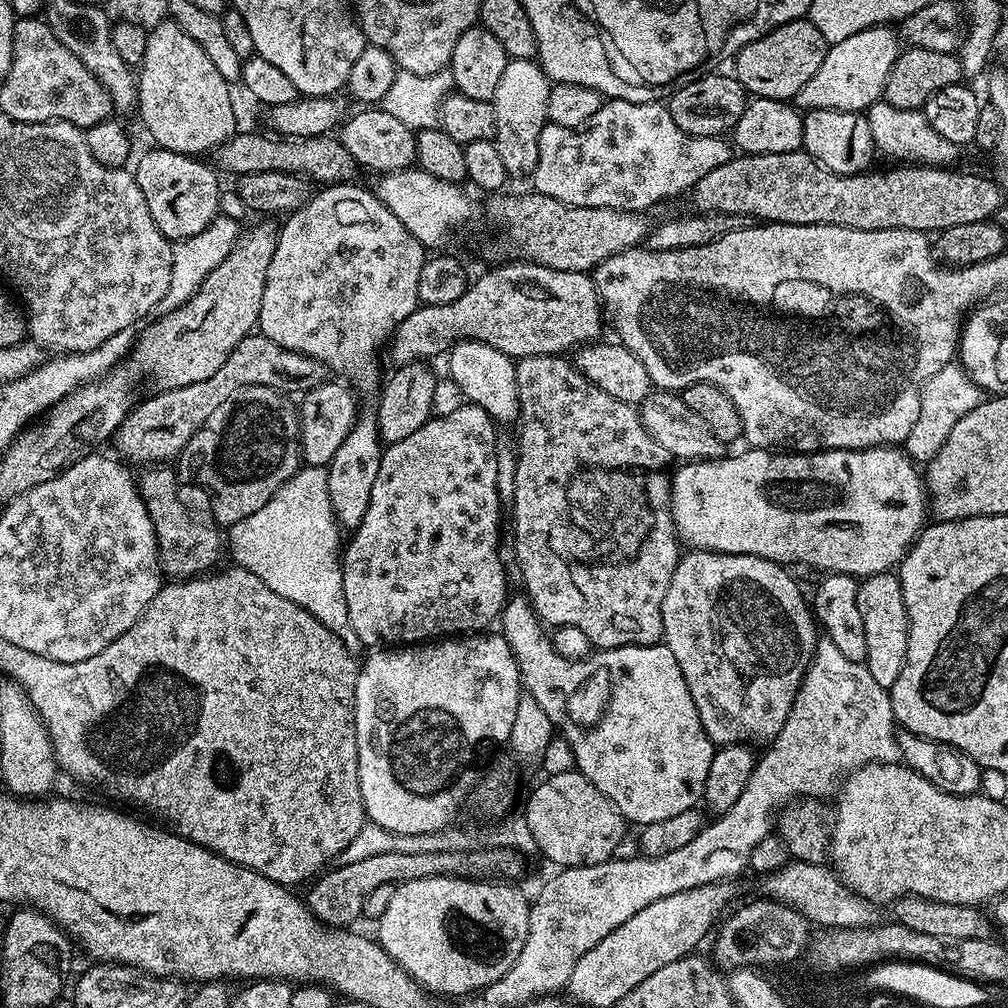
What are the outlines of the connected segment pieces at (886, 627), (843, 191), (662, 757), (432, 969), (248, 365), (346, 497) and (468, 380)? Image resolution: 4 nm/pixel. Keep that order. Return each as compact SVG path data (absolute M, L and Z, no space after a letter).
M889 570L863 577L858 583L858 610L862 614L862 627L866 630L866 658L863 665L870 670L870 678L874 678L874 682L878 682L878 686L890 690L894 686L894 682L898 682L898 674L902 674L908 645L908 611L906 602L902 598L899 575L895 571Z
M799 150L778 154L736 154L722 166L710 170L706 178L695 184L690 199L696 203L700 214L726 216L756 216L757 221L769 224L833 224L858 230L918 230L939 234L954 226L966 226L966 222L992 220L998 209L1005 207L1005 189L995 179L979 176L976 172L951 172L948 166L896 166L890 172L869 170L859 176L843 176L831 172L813 156Z
M513 595L505 603L502 613L502 635L509 644L510 650L516 656L517 665L520 668L523 687L527 695L532 696L542 710L549 715L550 722L555 731L570 742L576 759L575 771L580 772L594 785L600 793L607 798L624 815L625 821L643 826L650 822L662 822L673 814L682 814L682 810L690 810L697 807L704 799L704 787L706 786L706 774L710 774L710 762L714 745L712 739L706 734L702 722L698 718L698 710L694 706L694 698L690 698L690 686L686 686L686 678L682 678L682 666L678 666L678 658L670 654L667 644L631 644L621 648L606 648L593 651L582 660L571 660L562 658L562 654L556 652L556 645L544 631L545 625L536 614L536 609L523 595Z
M431 876L397 884L386 914L378 921L378 943L429 993L479 993L498 982L526 946L530 900L516 886L468 876Z
M253 334L242 338L242 342L234 346L228 360L222 362L220 369L210 374L210 378L202 382L190 382L190 386L157 391L157 396L133 407L128 417L120 423L114 445L129 465L164 466L172 462L168 460L175 456L180 458L185 455L190 438L194 438L199 428L203 428L206 418L210 418L210 414L214 414L214 410L218 410L218 406L222 406L222 402L226 402L226 398L238 390L246 386L270 386L285 394L303 394L325 383L328 375L329 369L320 360L286 350L263 334Z
M360 414L350 434L346 434L346 442L338 448L338 454L334 454L332 461L326 465L332 507L345 529L355 530L366 518L366 510L370 510L370 496L374 490L374 478L378 478L381 451L382 441L375 415Z
M462 340L452 345L446 359L447 375L462 386L465 401L482 406L482 410L486 410L493 421L501 425L515 425L519 421L520 395L516 381L516 360L513 357L502 354L502 350L494 350L494 346L486 346L486 342Z

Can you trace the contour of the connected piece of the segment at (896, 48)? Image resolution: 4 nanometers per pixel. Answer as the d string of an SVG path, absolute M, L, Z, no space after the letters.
M875 24L872 28L858 30L858 34L850 34L850 38L842 38L842 42L829 44L826 58L822 58L822 66L818 66L818 74L798 90L795 107L867 113L869 106L883 97L890 70L901 51L902 41L897 29L888 24Z

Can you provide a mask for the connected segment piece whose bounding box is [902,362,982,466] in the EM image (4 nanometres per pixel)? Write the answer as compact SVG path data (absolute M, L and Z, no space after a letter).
M956 362L947 364L926 382L920 403L920 417L914 430L910 430L910 434L905 438L903 451L907 452L908 457L917 465L927 465L928 461L934 458L934 454L942 450L942 442L946 442L950 430L954 430L958 418L970 414L970 410L974 410L974 406L978 406L981 399L982 390L971 380L963 367Z

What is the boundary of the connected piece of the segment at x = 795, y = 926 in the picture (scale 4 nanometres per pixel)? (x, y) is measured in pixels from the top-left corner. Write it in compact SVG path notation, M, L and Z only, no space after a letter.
M759 899L742 905L728 921L725 919L719 925L720 933L718 928L715 933L716 945L712 948L716 954L714 960L717 965L727 964L732 970L736 964L746 964L747 968L760 970L764 968L763 964L778 965L781 960L791 965L802 956L810 942L808 919L798 914L798 910L779 904L776 900Z

